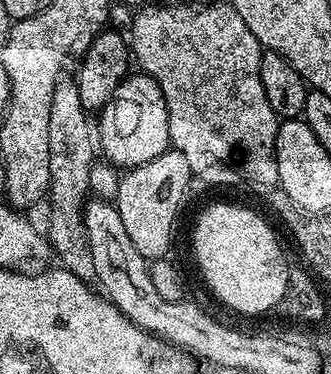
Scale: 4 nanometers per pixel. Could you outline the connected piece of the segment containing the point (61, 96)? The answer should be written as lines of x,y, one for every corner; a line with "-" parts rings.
61,76
55,83
54,96
50,105
49,144
50,144
50,179
47,192
50,213
46,236
53,252
60,257
61,266
77,274
86,282
93,282
95,270
94,255
90,252
89,237
86,235
84,207
87,202
94,151
96,143
94,133
90,131
88,113
81,105
81,96
75,78

